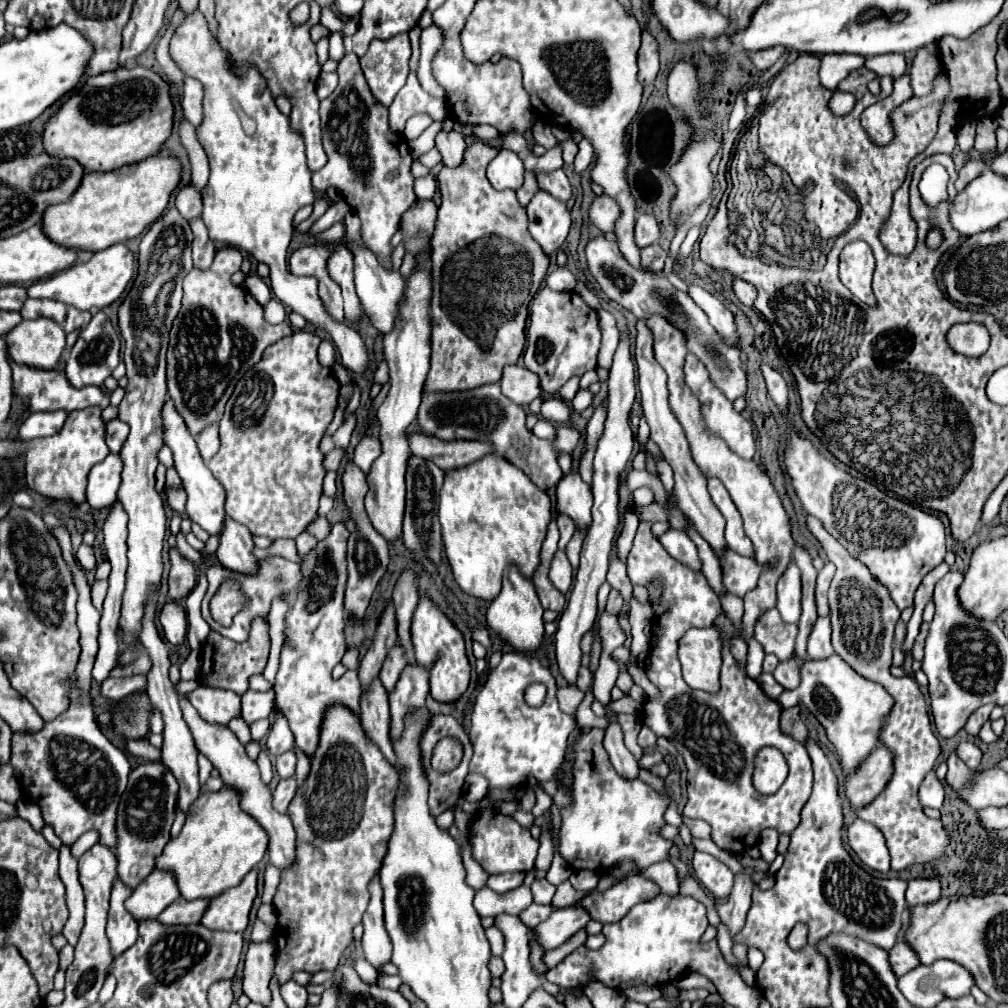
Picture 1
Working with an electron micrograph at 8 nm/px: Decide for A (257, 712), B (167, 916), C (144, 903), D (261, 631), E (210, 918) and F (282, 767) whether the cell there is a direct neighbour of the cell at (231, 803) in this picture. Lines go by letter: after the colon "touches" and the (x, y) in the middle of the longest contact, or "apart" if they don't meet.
A: apart
B: touches (195, 898)
C: touches (175, 878)
D: apart
E: touches (234, 885)
F: apart

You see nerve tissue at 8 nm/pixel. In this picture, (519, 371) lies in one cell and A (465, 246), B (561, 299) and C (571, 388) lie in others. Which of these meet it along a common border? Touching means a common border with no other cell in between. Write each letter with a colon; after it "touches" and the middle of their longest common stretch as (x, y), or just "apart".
A: touches (504, 367)
B: touches (533, 373)
C: apart

